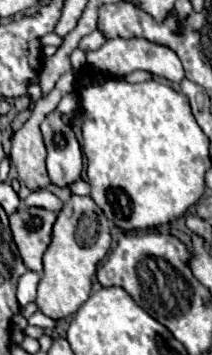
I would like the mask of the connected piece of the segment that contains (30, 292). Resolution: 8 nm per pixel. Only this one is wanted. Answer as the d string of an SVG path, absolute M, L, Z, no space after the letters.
M26 271L20 279L18 279L18 303L24 307L28 303L32 303L36 299L36 289L40 283L40 275L34 271Z

